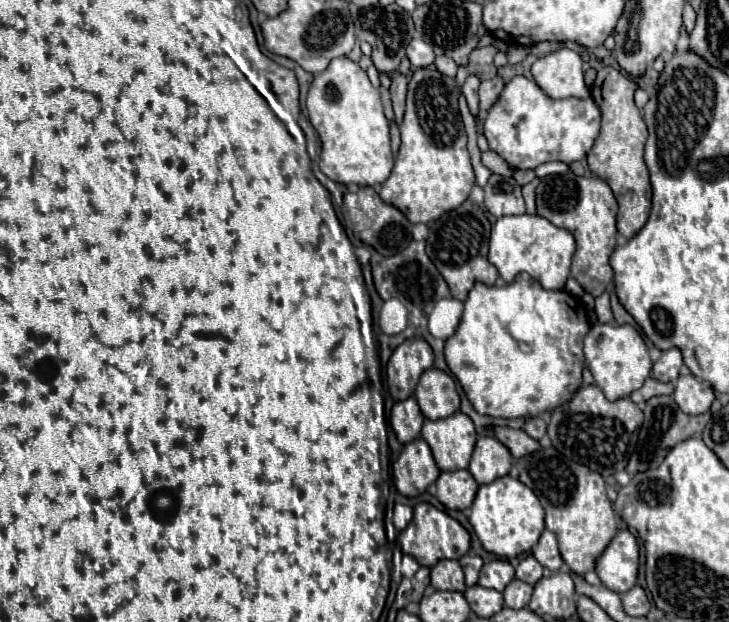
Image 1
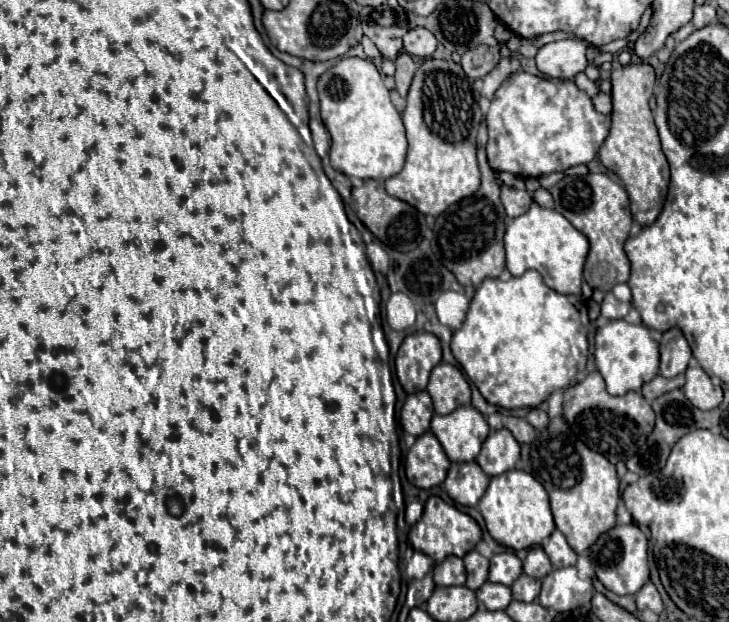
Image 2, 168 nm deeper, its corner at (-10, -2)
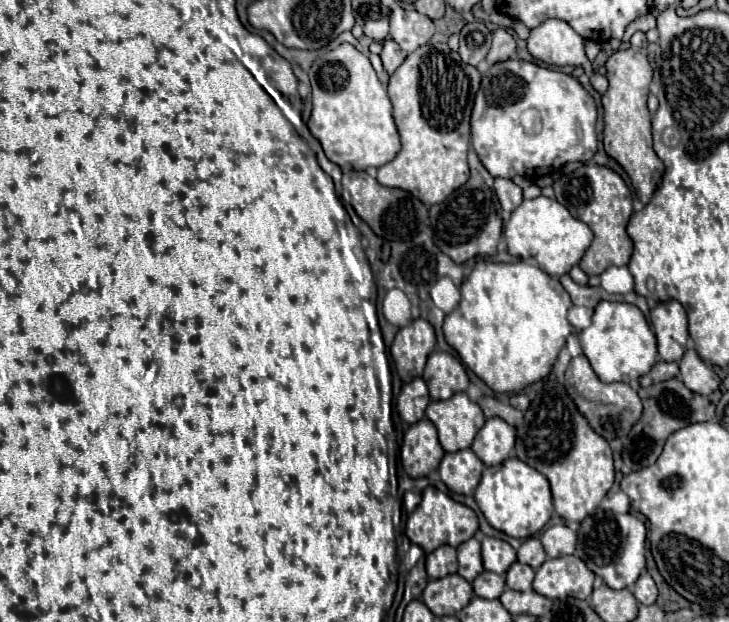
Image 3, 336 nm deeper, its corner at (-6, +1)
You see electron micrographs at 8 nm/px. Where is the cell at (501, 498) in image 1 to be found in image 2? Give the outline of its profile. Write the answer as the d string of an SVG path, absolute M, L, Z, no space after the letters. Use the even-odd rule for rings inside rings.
M510 469L502 475L492 477L486 493L478 503L478 509L486 521L488 533L498 543L514 551L542 545L542 541L548 539L548 535L556 529L546 489L538 479L534 479L530 473L522 469Z

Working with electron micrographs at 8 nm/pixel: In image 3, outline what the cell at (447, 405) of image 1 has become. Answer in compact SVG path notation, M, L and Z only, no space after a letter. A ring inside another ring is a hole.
M432 352L422 378L428 384L432 400L448 400L456 392L464 392L470 384L460 360L448 352Z

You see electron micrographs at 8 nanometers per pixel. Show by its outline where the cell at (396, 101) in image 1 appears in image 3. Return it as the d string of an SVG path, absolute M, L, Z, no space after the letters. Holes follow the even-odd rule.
M384 40L384 50L382 50L382 54L380 54L380 58L382 58L382 64L384 64L384 70L388 72L388 74L392 74L392 72L396 72L396 68L406 60L406 52L394 42L394 40Z

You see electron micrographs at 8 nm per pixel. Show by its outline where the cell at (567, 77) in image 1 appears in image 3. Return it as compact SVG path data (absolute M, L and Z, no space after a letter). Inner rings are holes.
M546 20L530 30L528 52L548 66L580 66L584 68L593 88L601 95L608 89L606 76L593 71L584 52L584 38L576 34L564 20Z

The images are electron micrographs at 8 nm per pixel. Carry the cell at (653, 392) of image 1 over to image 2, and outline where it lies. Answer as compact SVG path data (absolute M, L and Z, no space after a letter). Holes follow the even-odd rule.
M680 373L680 375L676 375L676 377L662 377L662 375L656 375L652 381L648 381L648 383L644 383L644 387L642 387L642 395L648 399L648 401L652 401L652 399L656 399L656 397L660 397L660 395L664 395L664 393L668 393L668 391L674 391L676 387L684 387L684 375Z

